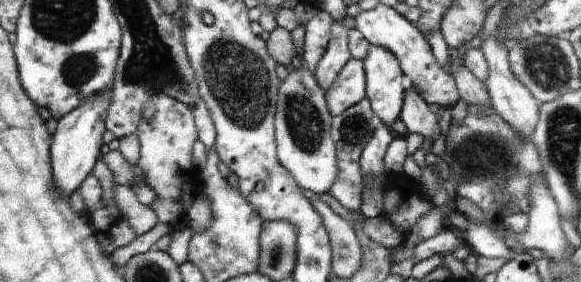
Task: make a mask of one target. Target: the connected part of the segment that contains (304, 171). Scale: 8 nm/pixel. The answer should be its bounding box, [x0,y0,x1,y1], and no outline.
[274,64,336,194]

